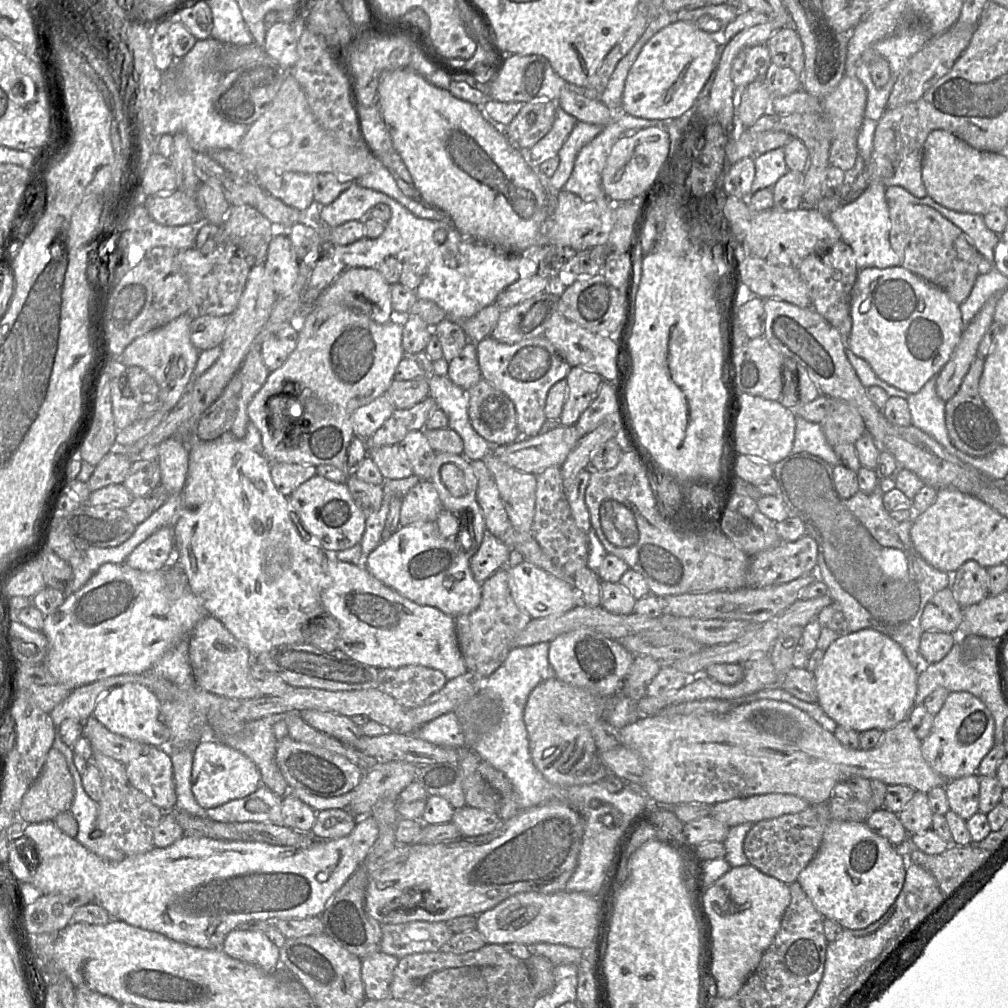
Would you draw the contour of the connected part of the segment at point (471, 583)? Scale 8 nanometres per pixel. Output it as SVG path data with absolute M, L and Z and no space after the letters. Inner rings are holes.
M437 453L429 481L436 489L442 507L462 518L457 534L464 536L461 539L458 537L457 541L453 538L444 539L435 521L399 527L369 554L362 566L383 584L416 604L435 607L456 618L477 609L482 597L481 583L475 580L470 568L471 558L479 550L486 531L484 515L476 498L478 480L471 462L463 454ZM445 464L454 464L462 470L467 488L464 496L453 496L443 483L441 468ZM466 532L469 536L464 539Z

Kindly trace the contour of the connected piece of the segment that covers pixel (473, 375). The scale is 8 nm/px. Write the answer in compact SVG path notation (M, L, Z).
M469 341L461 353L449 361L447 376L464 391L468 391L482 379L476 343Z

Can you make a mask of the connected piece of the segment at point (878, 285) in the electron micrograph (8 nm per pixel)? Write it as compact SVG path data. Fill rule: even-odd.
M870 267L860 270L852 290L850 316L852 327L848 338L848 348L851 349L855 355L867 361L881 380L908 394L914 394L920 391L929 379L941 371L951 358L965 327L959 304L952 301L942 289L930 284L904 267L888 267L883 269Z

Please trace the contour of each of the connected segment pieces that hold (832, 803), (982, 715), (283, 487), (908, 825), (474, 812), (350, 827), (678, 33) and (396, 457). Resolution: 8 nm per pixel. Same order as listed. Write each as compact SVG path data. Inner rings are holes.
M872 791L868 801L859 801L856 798L844 801L831 797L827 802L812 804L800 813L782 815L753 824L744 839L743 851L750 865L763 874L789 885L796 882L799 873L818 852L824 830L832 820L866 822L877 809L879 808L872 800Z
M950 692L941 710L934 716L929 735L922 740L921 751L927 763L947 781L977 774L982 759L994 743L994 718L987 706L969 692Z
M271 463L271 477L277 490L290 496L301 484L317 475L317 467L305 464Z
M916 791L898 817L908 833L914 834L932 829L933 814L927 793Z
M462 807L455 809L451 823L459 830L462 838L476 837L493 832L503 820L498 813L482 809Z
M330 809L317 812L310 833L317 839L338 839L349 835L356 827L358 818L350 811Z
M677 21L662 28L644 45L628 73L621 112L648 120L675 120L689 114L714 69L717 52L717 37L700 30L695 23Z
M398 445L370 448L368 456L373 459L385 480L403 479L414 474Z

